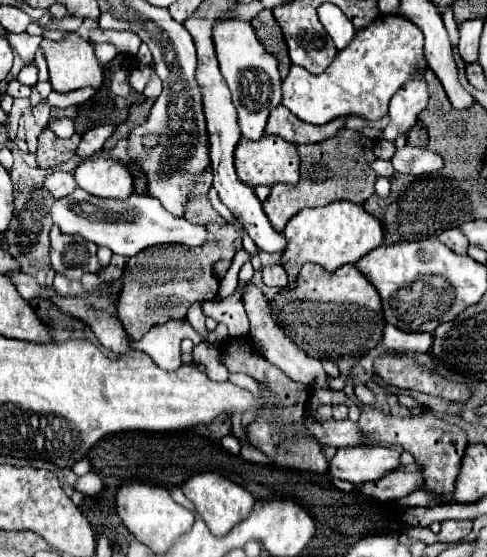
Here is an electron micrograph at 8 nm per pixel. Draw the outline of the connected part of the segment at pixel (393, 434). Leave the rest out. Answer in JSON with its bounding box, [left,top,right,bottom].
[359,406,469,496]

